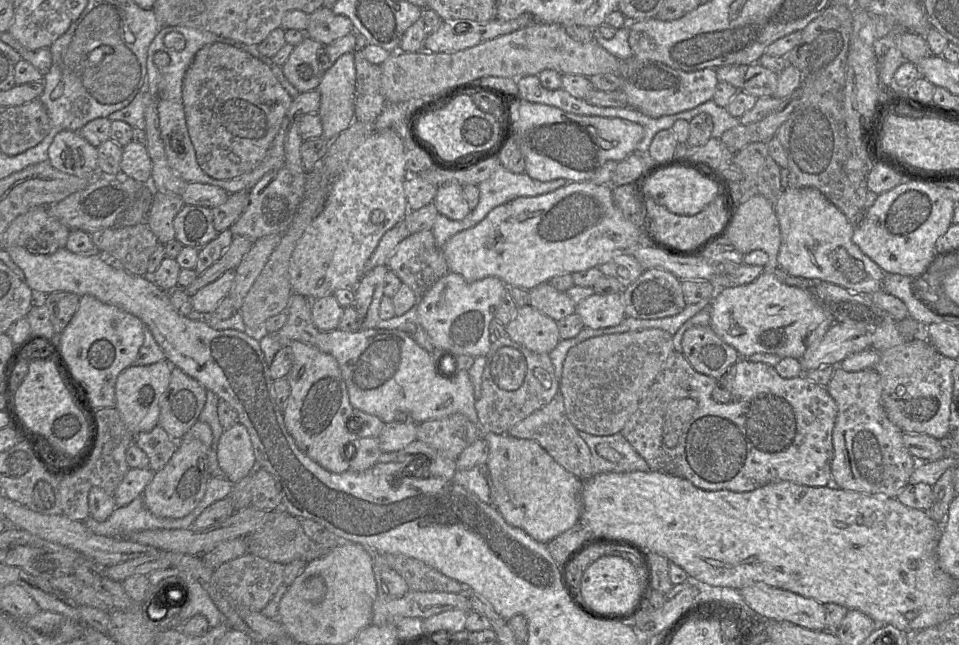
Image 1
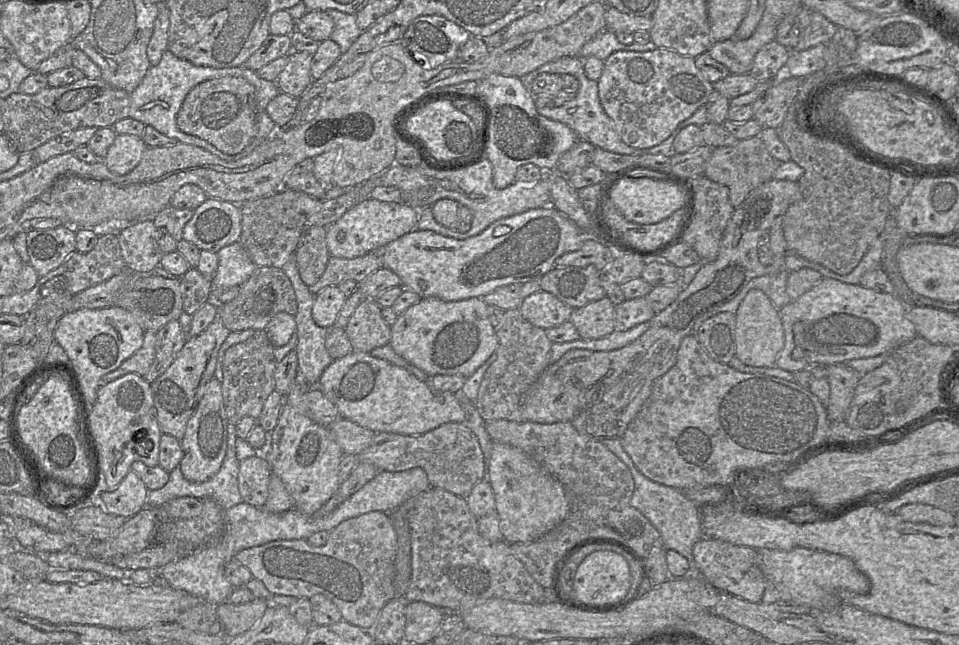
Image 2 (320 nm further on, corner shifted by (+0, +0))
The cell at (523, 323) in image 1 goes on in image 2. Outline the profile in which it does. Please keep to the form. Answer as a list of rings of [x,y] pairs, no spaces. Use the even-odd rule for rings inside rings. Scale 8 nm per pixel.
[[[544,290],[524,298],[519,306],[520,313],[527,321],[544,330],[570,321],[573,310],[574,308]]]

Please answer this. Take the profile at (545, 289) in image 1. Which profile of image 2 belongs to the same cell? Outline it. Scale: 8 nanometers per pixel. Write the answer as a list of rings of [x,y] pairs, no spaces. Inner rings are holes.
[[[593,265],[554,267],[539,283],[541,290],[553,294],[572,308],[580,308],[606,297],[600,276],[601,272]]]

